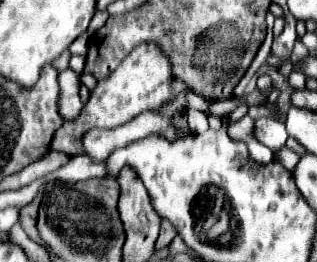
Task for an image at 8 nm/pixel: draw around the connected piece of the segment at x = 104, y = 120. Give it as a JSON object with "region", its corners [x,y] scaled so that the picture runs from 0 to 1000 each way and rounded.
{"region":[[[454,164],[435,172],[397,225],[391,225],[341,302],[309,309],[309,324],[284,355],[284,385],[265,401],[246,462],[208,462],[164,531],[164,569],[170,576],[202,576],[221,592],[259,592],[252,561],[252,523],[290,492],[290,485],[372,485],[442,439],[448,424],[486,424],[524,385],[549,370],[536,340],[543,279],[536,279],[536,240],[530,218],[505,195],[498,172]]]}

